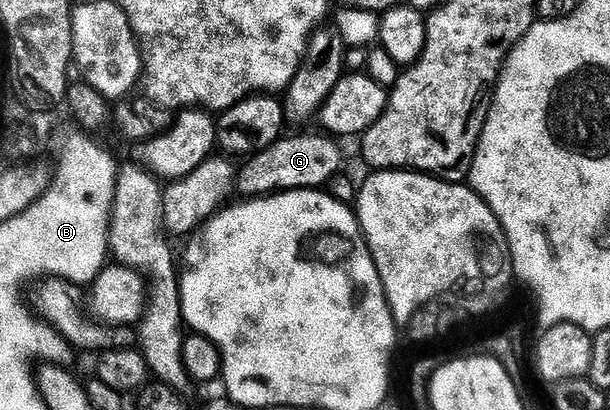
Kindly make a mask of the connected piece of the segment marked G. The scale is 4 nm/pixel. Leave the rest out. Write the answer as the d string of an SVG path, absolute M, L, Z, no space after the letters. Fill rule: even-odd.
M285 134L274 145L256 152L238 173L238 191L244 197L271 195L277 191L311 191L331 184L341 174L344 155L335 138L327 134ZM336 142L336 143L335 143ZM324 183L324 184L323 184Z

